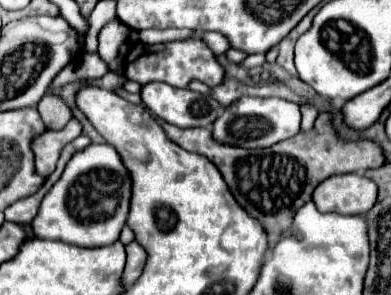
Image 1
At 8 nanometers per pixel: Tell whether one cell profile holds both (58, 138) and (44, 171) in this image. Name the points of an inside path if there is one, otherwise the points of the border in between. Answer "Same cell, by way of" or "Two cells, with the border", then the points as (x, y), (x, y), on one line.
Same cell, by way of (46, 151)

